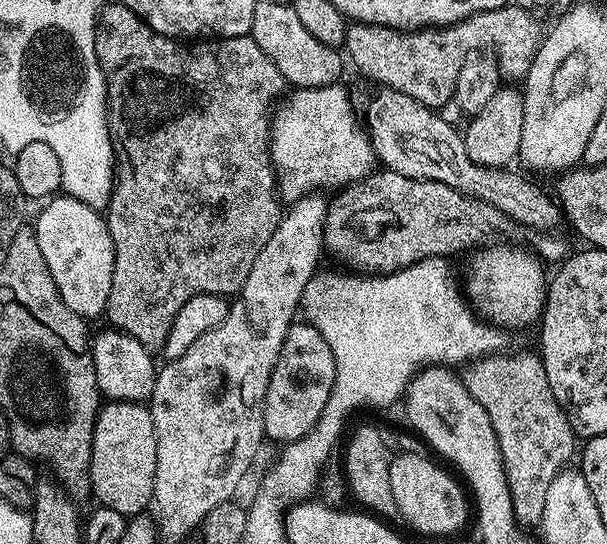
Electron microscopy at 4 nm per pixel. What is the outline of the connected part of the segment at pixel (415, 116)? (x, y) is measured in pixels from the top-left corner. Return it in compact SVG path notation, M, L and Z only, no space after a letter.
M383 87L375 90L368 105L366 128L377 162L383 168L410 179L426 179L434 183L446 183L454 191L462 191L471 197L482 199L506 214L513 222L518 221L532 231L556 231L561 228L562 214L559 204L548 197L520 173L511 168L491 169L482 167L466 155L466 143L461 130L455 129L437 110L410 99L393 89Z

